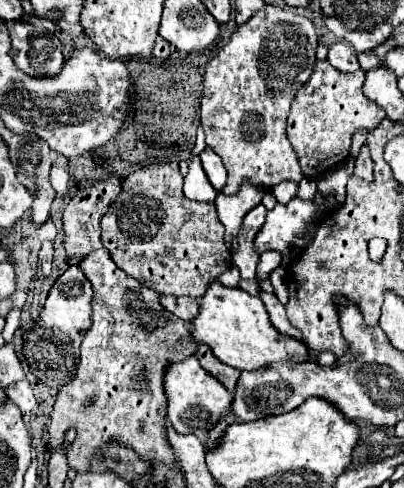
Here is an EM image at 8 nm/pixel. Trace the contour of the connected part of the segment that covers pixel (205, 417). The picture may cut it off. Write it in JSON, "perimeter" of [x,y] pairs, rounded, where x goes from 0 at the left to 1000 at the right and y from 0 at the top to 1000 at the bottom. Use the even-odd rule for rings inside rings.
{"perimeter":[[[485,732],[426,744],[411,756],[411,814],[416,814],[416,859],[431,883],[450,891],[465,887],[505,891],[545,863],[545,855],[559,842],[574,846],[574,822],[579,822],[579,809],[564,805],[564,797],[540,777],[500,760],[500,748],[490,744]]]}

